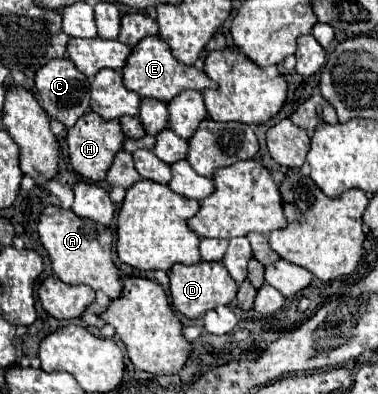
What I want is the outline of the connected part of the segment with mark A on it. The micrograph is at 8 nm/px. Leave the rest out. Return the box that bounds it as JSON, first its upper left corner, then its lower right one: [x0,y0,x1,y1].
[37,206,121,298]

